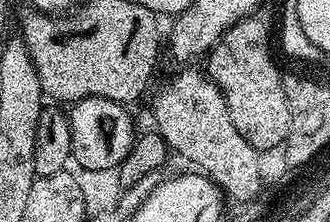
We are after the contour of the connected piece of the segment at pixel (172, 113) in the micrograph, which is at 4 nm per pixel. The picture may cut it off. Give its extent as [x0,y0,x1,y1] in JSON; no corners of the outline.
[153,67,258,197]

